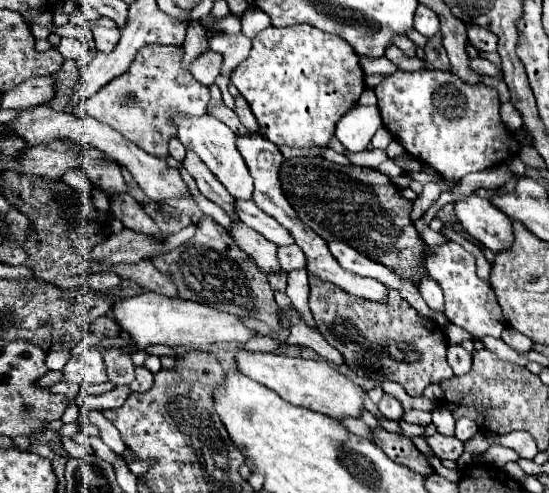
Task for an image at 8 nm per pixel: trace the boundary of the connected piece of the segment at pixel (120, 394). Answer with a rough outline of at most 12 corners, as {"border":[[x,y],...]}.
{"border":[[118,385],[112,391],[88,397],[84,411],[120,407],[130,395],[128,385]]}

